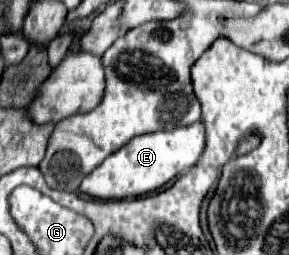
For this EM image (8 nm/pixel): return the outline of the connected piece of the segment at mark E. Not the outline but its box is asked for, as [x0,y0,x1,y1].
[79,120,205,200]

